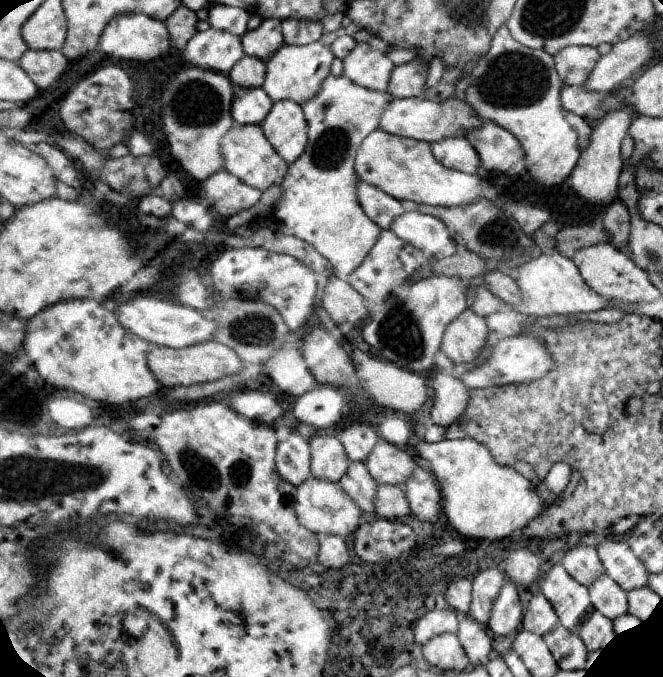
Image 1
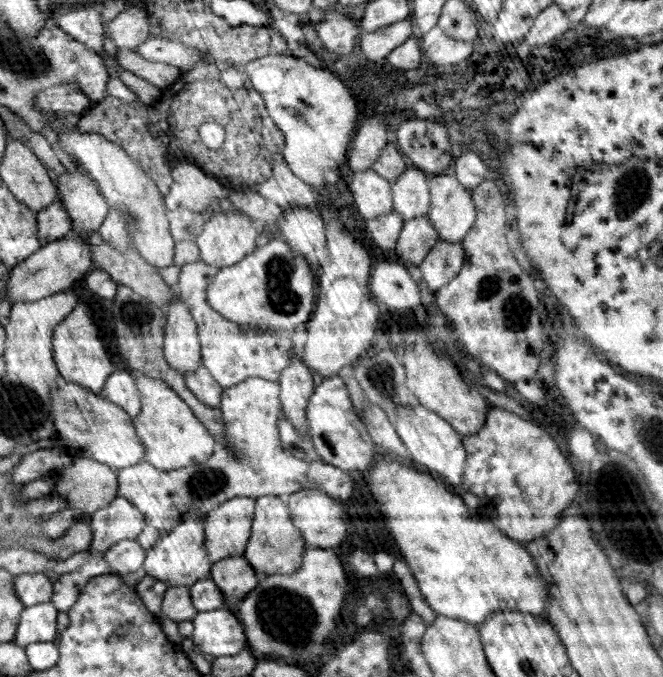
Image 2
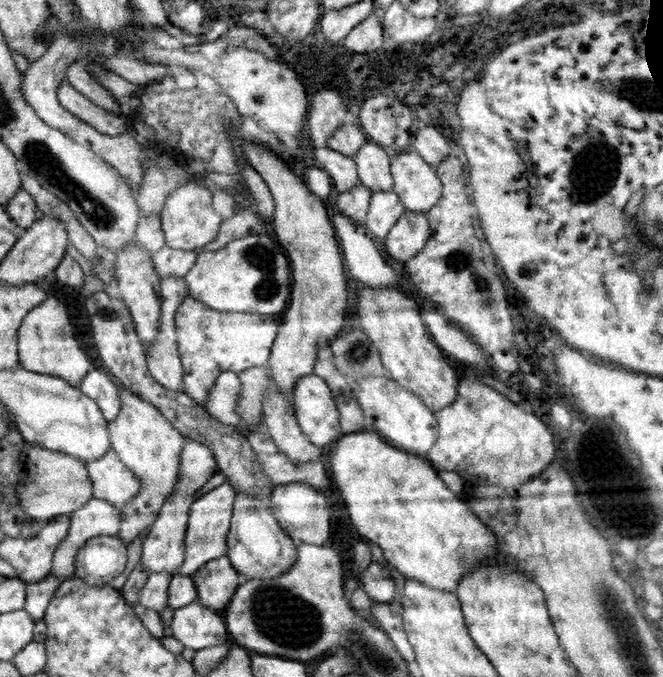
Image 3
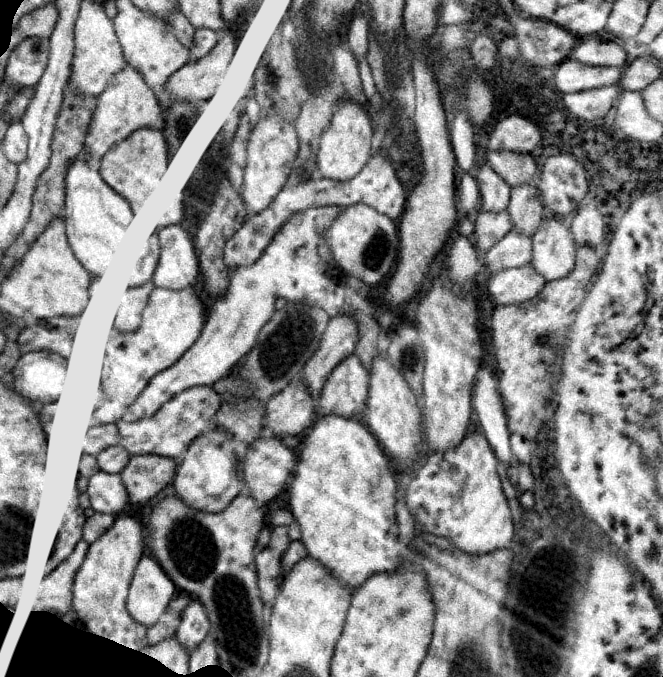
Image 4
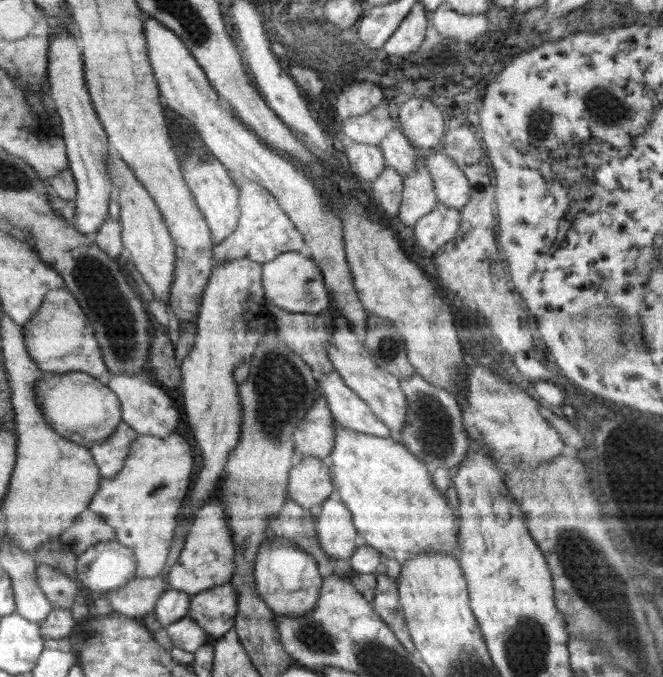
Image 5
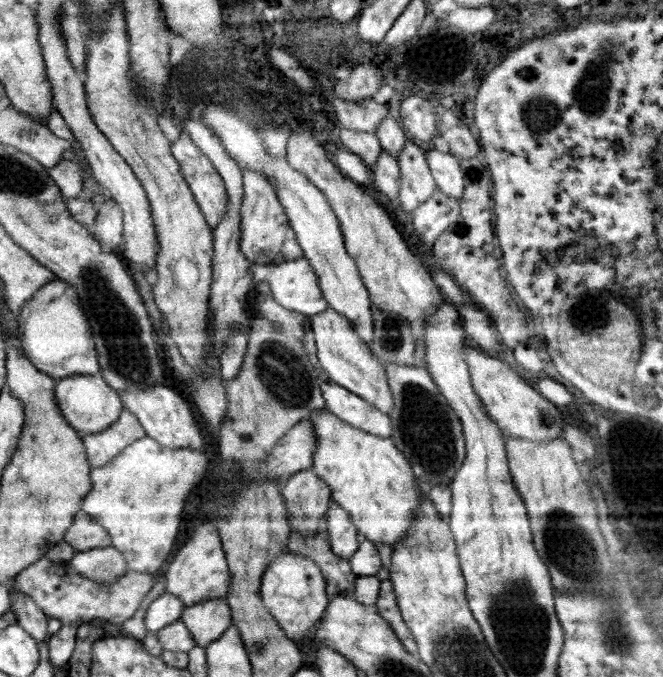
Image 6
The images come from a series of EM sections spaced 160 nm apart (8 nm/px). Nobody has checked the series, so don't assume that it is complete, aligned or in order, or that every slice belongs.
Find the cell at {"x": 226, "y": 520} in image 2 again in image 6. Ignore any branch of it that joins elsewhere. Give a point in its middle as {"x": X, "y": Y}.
{"x": 200, "y": 572}

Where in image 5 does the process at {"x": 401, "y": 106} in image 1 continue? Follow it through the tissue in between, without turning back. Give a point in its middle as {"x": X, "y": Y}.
{"x": 85, "y": 411}

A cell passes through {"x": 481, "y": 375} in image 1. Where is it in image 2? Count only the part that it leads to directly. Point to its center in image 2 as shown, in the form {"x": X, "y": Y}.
{"x": 193, "y": 189}

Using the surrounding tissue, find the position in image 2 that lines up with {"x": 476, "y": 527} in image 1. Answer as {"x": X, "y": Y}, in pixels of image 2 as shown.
{"x": 347, "y": 102}

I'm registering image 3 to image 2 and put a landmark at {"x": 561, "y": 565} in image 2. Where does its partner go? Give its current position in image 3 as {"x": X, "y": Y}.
{"x": 544, "y": 543}

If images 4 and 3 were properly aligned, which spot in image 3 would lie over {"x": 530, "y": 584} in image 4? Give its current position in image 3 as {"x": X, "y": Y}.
{"x": 591, "y": 460}

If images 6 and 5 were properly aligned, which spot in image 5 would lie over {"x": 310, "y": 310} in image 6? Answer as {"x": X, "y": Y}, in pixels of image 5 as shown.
{"x": 310, "y": 310}

